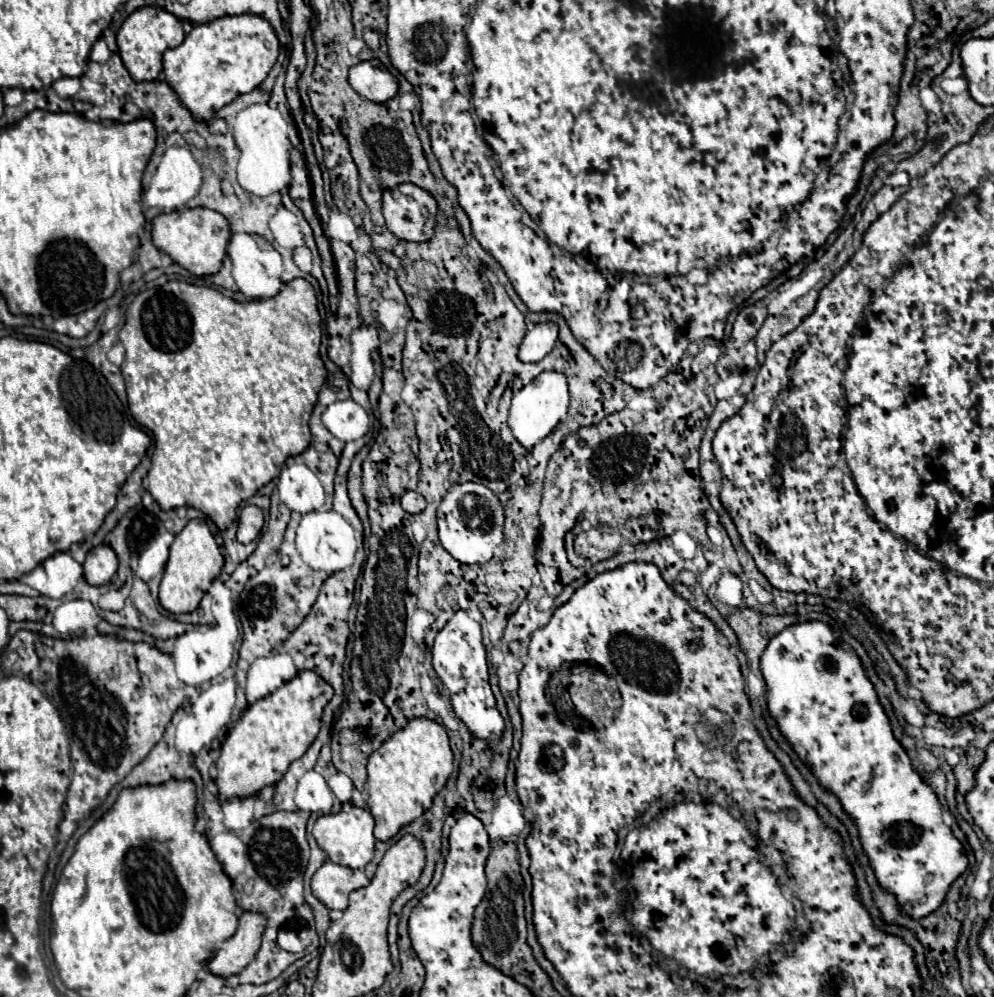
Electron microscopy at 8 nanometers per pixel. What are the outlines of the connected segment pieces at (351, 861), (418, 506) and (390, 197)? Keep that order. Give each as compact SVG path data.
M346 803L340 813L318 817L318 821L314 823L312 835L314 835L316 843L318 843L318 847L328 855L328 859L332 863L346 865L350 869L364 869L364 865L374 855L376 839L372 835L372 829L374 829L374 819L370 815L370 811Z
M406 491L400 501L402 501L402 507L404 507L408 513L422 513L422 511L426 509L424 497L422 497L420 493L416 493L416 491Z
M414 183L386 189L382 195L386 227L404 241L428 241L434 233L438 205L434 197Z

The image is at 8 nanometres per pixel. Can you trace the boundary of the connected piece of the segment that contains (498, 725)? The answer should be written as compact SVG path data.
M466 611L456 613L438 633L432 649L432 665L444 687L450 691L450 701L456 717L468 727L472 737L490 739L492 735L504 733L504 719L496 709L496 699L488 681L486 649L482 643L480 623L474 621Z

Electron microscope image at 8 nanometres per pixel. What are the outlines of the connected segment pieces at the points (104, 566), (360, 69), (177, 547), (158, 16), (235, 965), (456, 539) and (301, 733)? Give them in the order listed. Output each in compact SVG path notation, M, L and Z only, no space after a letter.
M98 545L86 555L82 567L84 567L84 579L90 585L106 585L110 583L110 579L118 569L118 559L116 553L112 553L112 547Z
M378 59L352 65L348 71L348 81L356 93L374 103L386 103L398 93L398 83Z
M204 519L188 521L188 525L176 535L174 543L170 545L170 559L166 563L164 577L160 581L160 593L158 593L160 605L174 615L196 611L202 595L208 591L210 583L218 577L222 565L224 565L224 557L206 521Z
M162 7L136 9L132 15L126 17L120 31L116 33L118 53L134 81L156 81L156 77L160 77L162 71L162 53L166 49L178 47L182 41L184 41L184 29L180 19L176 19Z
M242 913L236 933L226 939L208 961L210 973L218 977L238 975L258 953L264 929L266 921L260 913Z
M456 483L438 507L438 533L442 547L460 563L486 563L504 541L504 509L498 497L480 483Z
M300 671L276 693L250 705L228 733L216 761L216 785L222 801L256 795L266 785L276 785L288 765L300 759L318 735L322 709L332 699L332 687L312 671Z

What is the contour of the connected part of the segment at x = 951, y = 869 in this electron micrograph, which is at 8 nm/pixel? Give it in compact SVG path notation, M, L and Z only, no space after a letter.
M808 621L790 625L772 637L762 653L760 669L766 681L768 713L776 719L780 733L792 745L796 755L810 767L820 785L834 793L840 799L842 809L854 819L860 843L876 873L878 885L892 893L900 911L912 919L922 919L936 911L952 881L968 867L968 859L962 843L942 821L942 807L936 793L914 771L906 751L894 739L890 721L858 655L854 651L846 653L826 623Z

